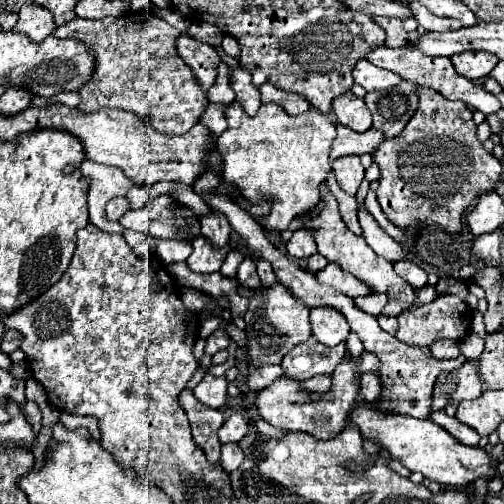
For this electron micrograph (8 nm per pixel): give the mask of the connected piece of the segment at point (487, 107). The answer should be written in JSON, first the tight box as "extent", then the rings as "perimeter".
{"extent":[367,48,501,114],"perimeter":[[[377,48],[373,50],[369,56],[367,56],[375,66],[379,68],[385,68],[385,70],[391,70],[395,74],[399,74],[401,78],[413,82],[413,84],[419,84],[419,86],[427,86],[427,88],[433,88],[437,90],[441,96],[445,96],[447,100],[461,100],[465,102],[467,106],[473,106],[475,110],[483,112],[483,114],[493,114],[501,108],[501,104],[497,102],[497,98],[489,92],[483,90],[481,82],[473,82],[473,80],[465,80],[463,76],[457,76],[453,64],[449,58],[431,58],[431,56],[425,56],[417,50],[407,50],[407,48]]]}

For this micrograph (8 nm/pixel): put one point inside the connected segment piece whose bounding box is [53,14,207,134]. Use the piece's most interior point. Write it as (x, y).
(136, 68)

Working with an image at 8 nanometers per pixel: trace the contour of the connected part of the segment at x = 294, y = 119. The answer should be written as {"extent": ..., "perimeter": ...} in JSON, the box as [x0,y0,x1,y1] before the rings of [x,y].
{"extent":[217,102,335,234],"perimeter":[[[233,102],[227,106],[227,130],[217,138],[217,152],[223,160],[223,178],[233,184],[241,198],[249,204],[269,200],[273,204],[269,216],[261,220],[267,234],[281,234],[291,220],[305,214],[319,202],[317,186],[331,170],[329,150],[335,138],[335,116],[321,114],[315,108],[299,116],[287,116],[277,104],[261,104],[257,116],[247,116]]]}

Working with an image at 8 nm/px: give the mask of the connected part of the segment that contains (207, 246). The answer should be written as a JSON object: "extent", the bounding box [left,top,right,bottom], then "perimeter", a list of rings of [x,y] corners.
{"extent":[187,236,229,274],"perimeter":[[[197,236],[197,240],[193,240],[191,246],[193,246],[193,252],[187,258],[187,266],[193,272],[199,272],[199,274],[217,272],[221,268],[221,264],[223,264],[227,252],[229,252],[229,246],[213,250],[213,244],[203,236]]]}

